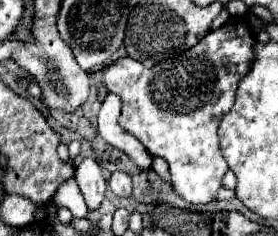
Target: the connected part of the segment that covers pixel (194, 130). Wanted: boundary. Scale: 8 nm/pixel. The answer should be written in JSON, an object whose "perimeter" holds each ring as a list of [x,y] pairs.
{"perimeter":[[[230,17],[228,23],[218,31],[206,33],[206,37],[198,45],[174,59],[166,59],[154,65],[152,69],[144,67],[132,57],[120,57],[104,69],[104,87],[108,89],[108,93],[116,93],[122,99],[118,125],[126,133],[132,133],[148,149],[148,153],[168,161],[174,191],[190,203],[210,203],[214,201],[216,191],[222,187],[222,175],[228,171],[228,165],[220,153],[218,125],[234,105],[238,81],[250,71],[254,63],[254,43],[256,35],[248,17]]]}

